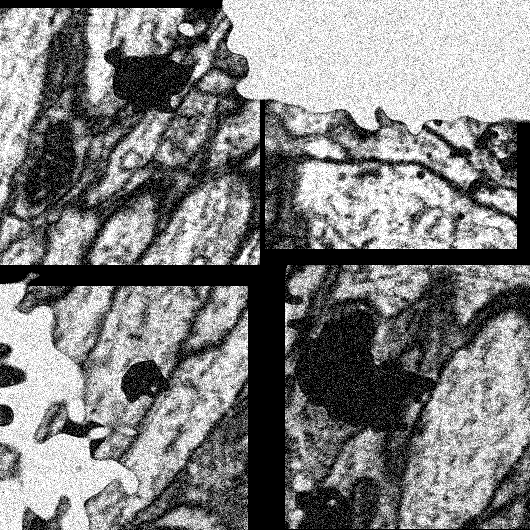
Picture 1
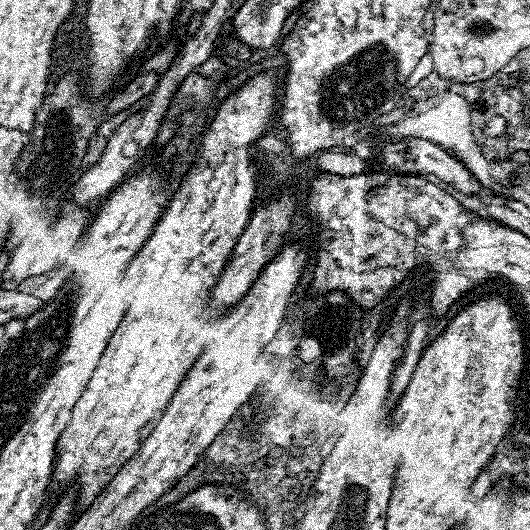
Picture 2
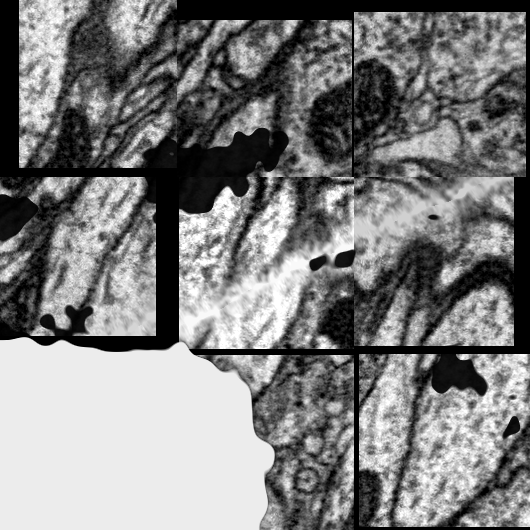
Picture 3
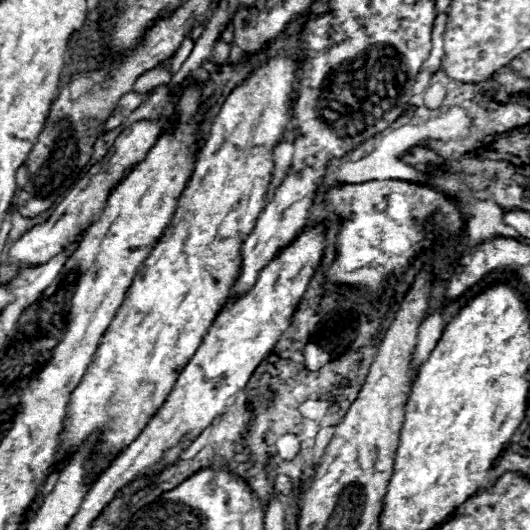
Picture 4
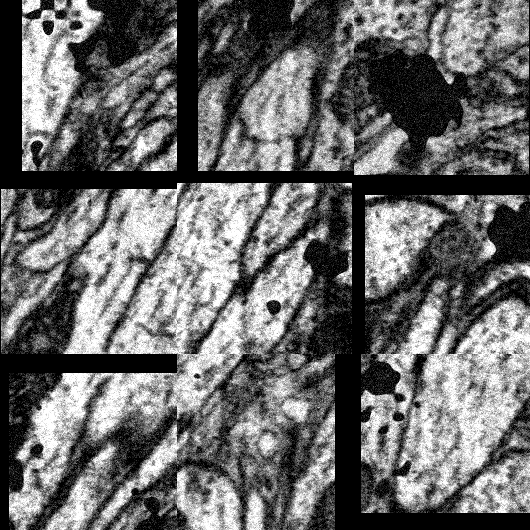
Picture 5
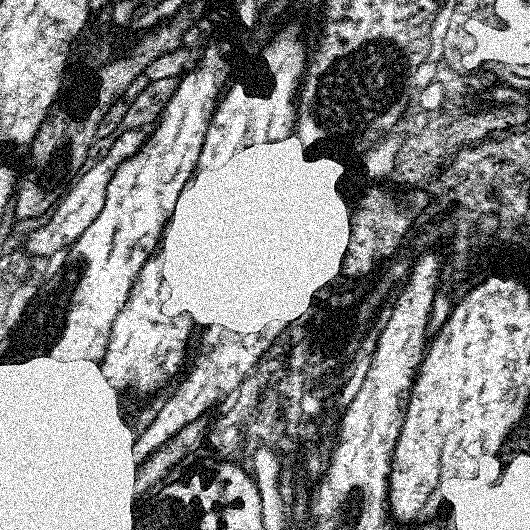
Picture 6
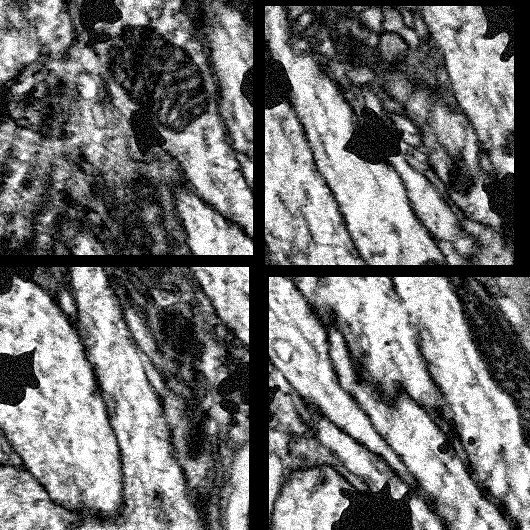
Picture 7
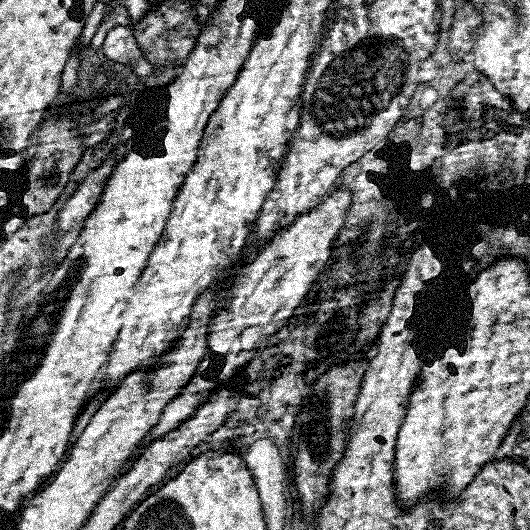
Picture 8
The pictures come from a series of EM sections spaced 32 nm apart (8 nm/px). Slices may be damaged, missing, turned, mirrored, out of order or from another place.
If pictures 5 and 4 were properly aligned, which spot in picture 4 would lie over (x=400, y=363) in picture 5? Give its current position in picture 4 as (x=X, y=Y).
(x=393, y=381)

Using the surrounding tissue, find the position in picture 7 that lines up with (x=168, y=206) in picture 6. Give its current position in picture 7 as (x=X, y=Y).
(x=345, y=211)

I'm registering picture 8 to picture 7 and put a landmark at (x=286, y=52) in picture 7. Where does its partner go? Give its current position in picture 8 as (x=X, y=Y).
(x=227, y=47)

